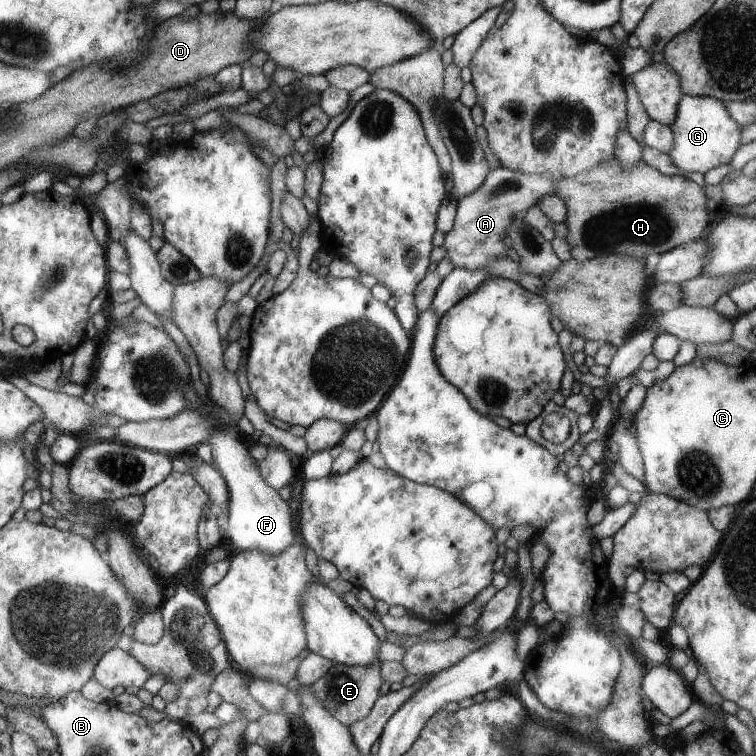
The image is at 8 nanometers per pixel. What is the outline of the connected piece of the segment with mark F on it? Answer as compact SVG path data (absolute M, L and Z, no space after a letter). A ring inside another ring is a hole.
M221 427L207 442L212 448L215 468L227 480L230 491L230 510L228 527L222 534L228 538L234 548L241 551L262 551L266 555L278 555L294 546L298 538L298 526L294 524L292 510L288 502L270 487L258 473L256 460L251 458L249 448L235 432L236 427Z

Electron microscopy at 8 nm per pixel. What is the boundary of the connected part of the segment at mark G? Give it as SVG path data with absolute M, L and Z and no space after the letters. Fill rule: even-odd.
M684 95L679 102L675 122L671 125L674 134L671 150L667 153L672 164L680 171L700 172L705 175L718 164L730 164L730 158L740 146L742 127L731 118L726 104L711 97Z

